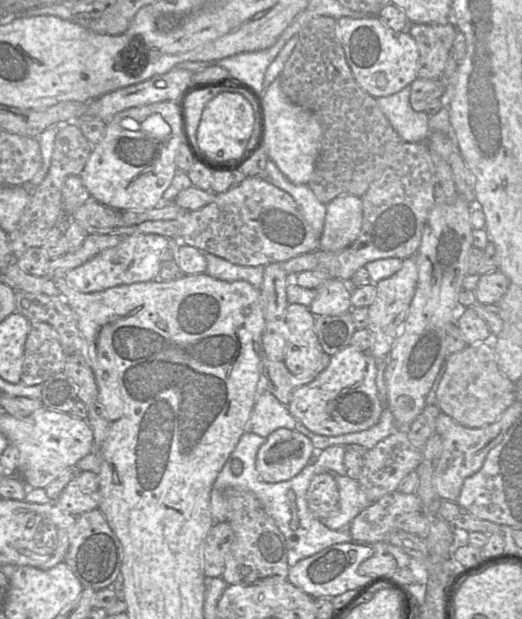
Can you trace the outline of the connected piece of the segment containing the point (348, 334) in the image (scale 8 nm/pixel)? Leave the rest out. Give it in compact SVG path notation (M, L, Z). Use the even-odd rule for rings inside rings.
M351 311L334 316L317 316L315 333L323 351L332 356L350 345L356 331Z

